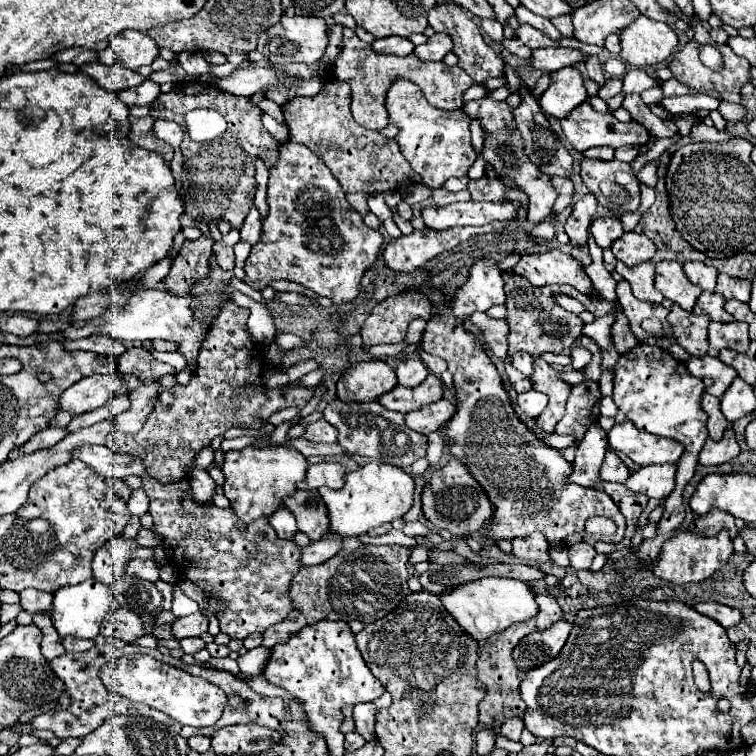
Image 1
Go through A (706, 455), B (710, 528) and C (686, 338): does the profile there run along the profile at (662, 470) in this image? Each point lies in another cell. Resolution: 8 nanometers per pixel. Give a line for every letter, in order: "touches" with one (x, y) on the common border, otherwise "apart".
A: apart
B: apart
C: apart

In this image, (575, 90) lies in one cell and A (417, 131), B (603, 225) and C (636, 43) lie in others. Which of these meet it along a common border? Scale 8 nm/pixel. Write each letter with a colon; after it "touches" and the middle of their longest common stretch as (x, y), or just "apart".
A: apart
B: apart
C: apart

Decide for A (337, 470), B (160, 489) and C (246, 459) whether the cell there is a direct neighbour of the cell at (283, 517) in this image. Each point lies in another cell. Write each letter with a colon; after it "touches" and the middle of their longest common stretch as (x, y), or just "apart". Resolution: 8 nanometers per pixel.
A: apart
B: touches (275, 531)
C: touches (274, 511)

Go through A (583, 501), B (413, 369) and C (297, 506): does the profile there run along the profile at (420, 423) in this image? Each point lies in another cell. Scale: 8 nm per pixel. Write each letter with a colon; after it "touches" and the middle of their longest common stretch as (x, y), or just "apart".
A: touches (453, 415)
B: apart
C: apart

